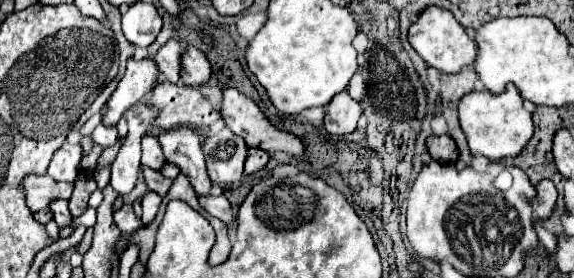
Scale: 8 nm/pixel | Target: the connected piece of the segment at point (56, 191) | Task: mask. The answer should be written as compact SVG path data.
M48 175L30 177L30 181L26 181L26 199L28 199L26 205L32 211L46 209L56 199L70 199L72 189L74 189L74 185L58 183Z

